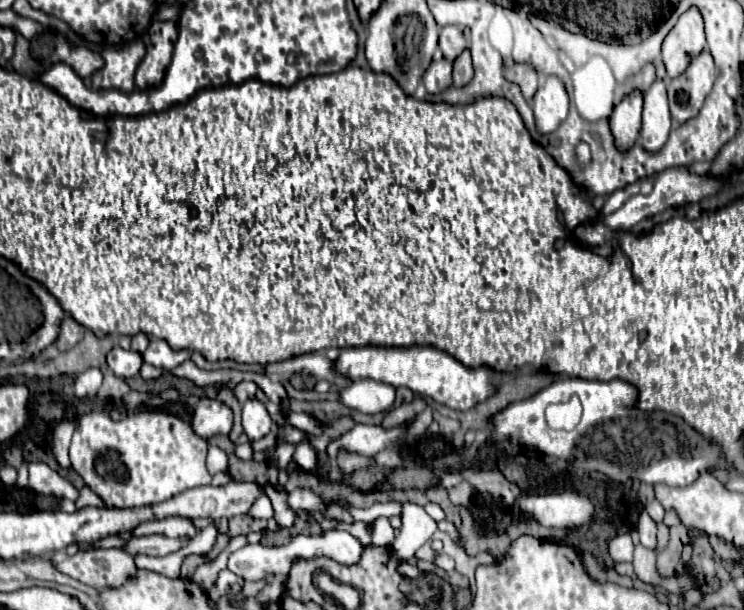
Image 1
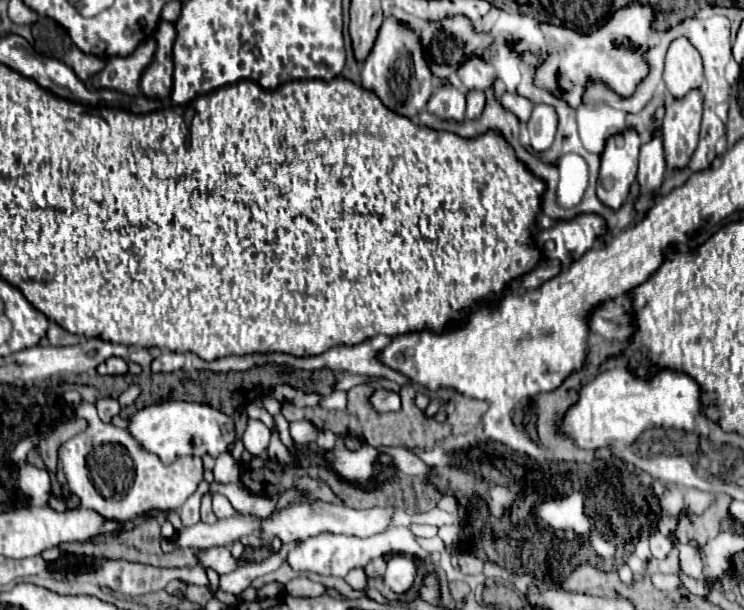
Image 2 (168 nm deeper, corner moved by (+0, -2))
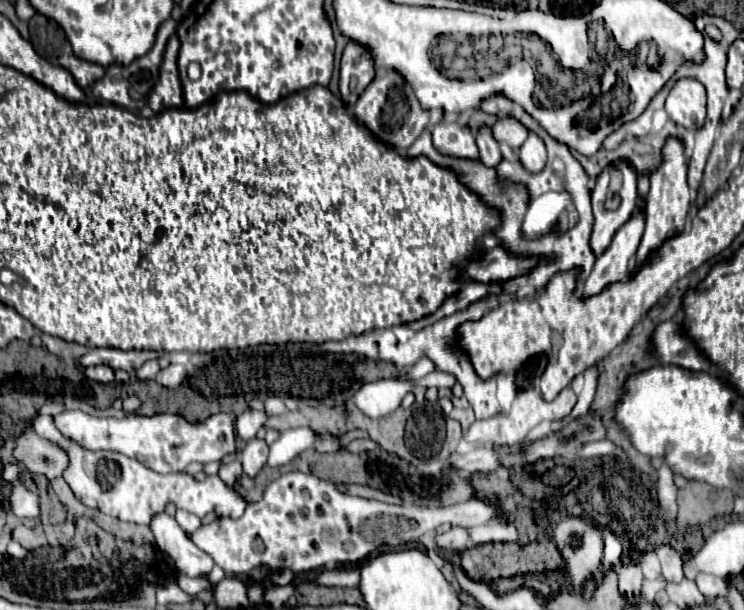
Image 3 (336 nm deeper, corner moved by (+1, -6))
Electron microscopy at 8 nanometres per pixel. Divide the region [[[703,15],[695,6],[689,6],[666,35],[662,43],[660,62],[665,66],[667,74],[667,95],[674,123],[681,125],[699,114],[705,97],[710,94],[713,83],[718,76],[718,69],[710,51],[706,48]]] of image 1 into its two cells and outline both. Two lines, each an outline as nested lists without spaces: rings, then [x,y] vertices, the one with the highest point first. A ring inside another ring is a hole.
[[[689,6],[666,35],[662,43],[660,62],[665,66],[667,79],[678,77],[688,68],[692,57],[706,48],[703,15],[695,6]]]
[[[705,48],[701,50],[701,53],[692,57],[684,73],[678,75],[678,77],[666,80],[667,95],[674,123],[681,125],[689,119],[693,119],[693,117],[696,118],[696,114],[699,114],[699,111],[701,111],[705,103],[705,97],[710,94],[717,76],[718,69],[714,64],[714,59],[710,55],[710,51]]]

